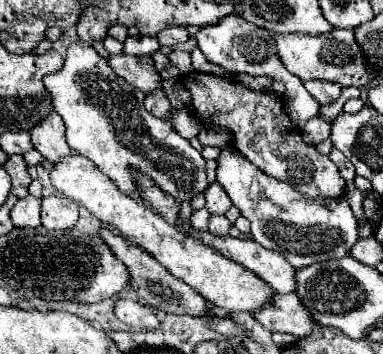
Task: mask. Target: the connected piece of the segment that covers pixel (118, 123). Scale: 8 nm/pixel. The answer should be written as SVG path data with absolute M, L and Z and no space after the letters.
M82 40L70 42L64 66L44 76L44 86L52 96L54 110L64 120L70 148L92 160L122 192L128 192L128 196L140 202L140 194L136 194L136 186L132 186L132 178L128 178L128 162L140 166L140 170L148 170L148 174L152 174L164 190L176 194L180 202L208 188L206 160L202 154L168 122L146 112L144 92L112 74L108 62L92 44Z

